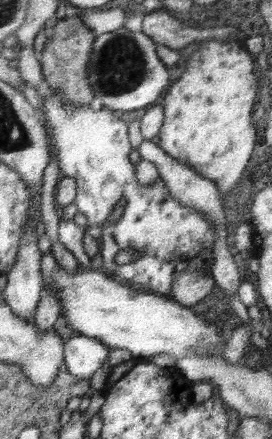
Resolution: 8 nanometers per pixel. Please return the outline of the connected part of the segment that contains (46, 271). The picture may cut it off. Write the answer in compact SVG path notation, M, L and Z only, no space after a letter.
M51 252L45 253L41 260L41 277L44 284L52 282L58 288L58 298L61 301L61 316L65 318L71 332L75 335L92 337L113 349L125 349L131 352L133 357L145 359L154 354L165 353L173 356L174 360L181 360L185 355L203 353L206 355L219 355L226 360L225 348L228 341L223 338L219 322L209 323L197 312L192 312L189 306L157 293L143 293L138 287L127 287L119 281L107 277L103 273L93 269L78 270L73 274L61 269Z

